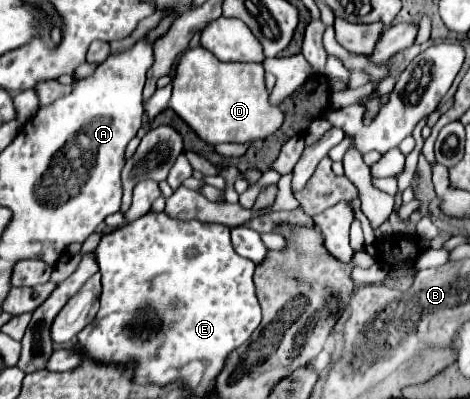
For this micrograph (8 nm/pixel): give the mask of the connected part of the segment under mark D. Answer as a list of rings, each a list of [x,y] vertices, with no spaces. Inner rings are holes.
[[[202,47],[186,49],[178,59],[172,87],[172,99],[168,103],[170,109],[174,109],[174,113],[210,145],[264,139],[284,121],[282,111],[268,103],[264,69],[258,67],[258,63],[224,63]]]

